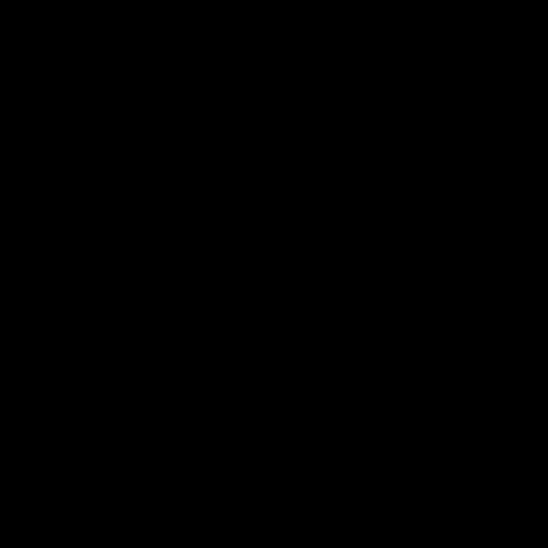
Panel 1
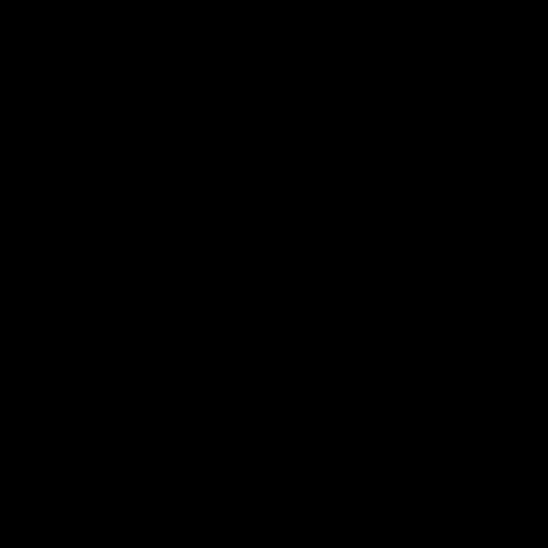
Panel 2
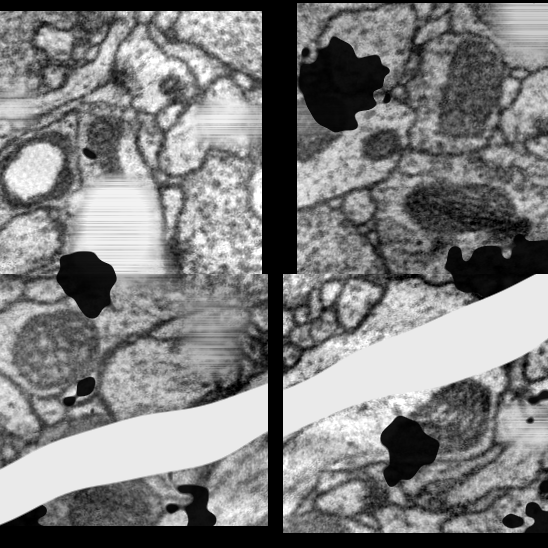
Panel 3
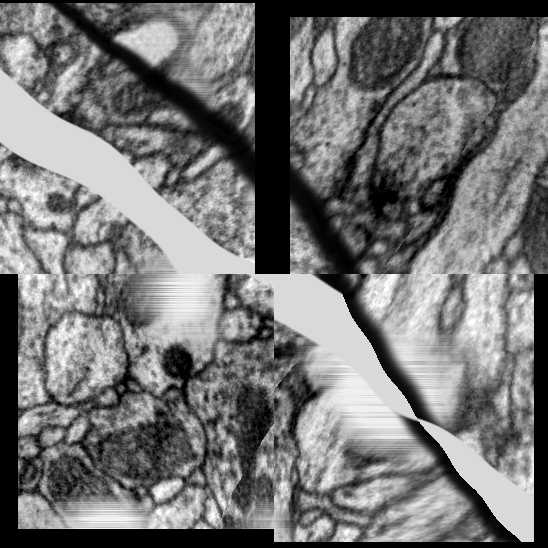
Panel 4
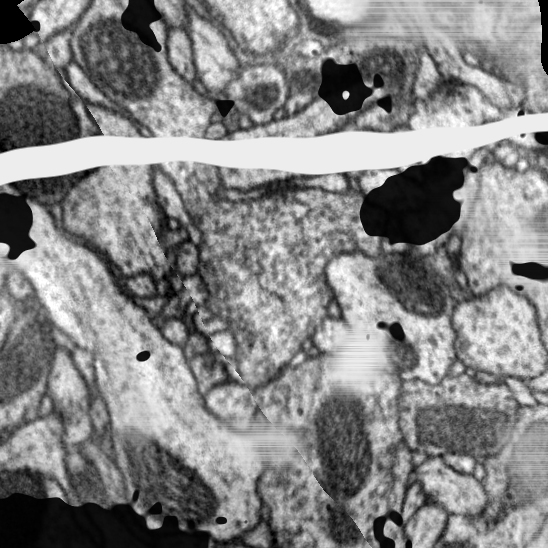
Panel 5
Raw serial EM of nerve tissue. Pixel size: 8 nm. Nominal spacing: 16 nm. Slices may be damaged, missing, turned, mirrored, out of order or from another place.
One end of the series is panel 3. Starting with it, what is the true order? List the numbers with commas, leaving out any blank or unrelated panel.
3, 5, 4

